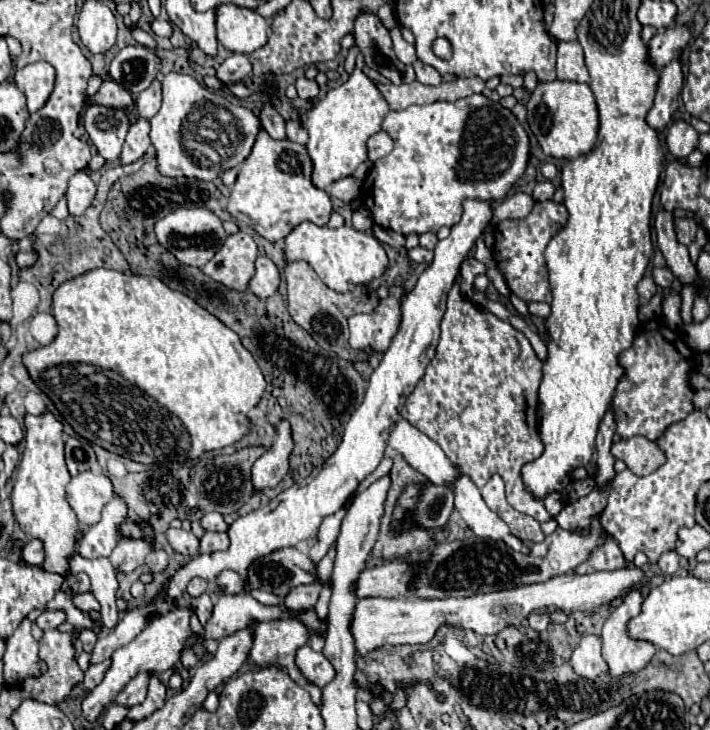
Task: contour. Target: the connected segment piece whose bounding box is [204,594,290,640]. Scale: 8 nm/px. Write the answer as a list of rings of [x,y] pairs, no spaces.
[[[220,594],[210,620],[204,624],[204,640],[222,640],[222,636],[236,632],[238,628],[246,628],[250,620],[268,622],[286,616],[290,616],[290,612],[284,608],[284,604],[264,606],[250,594]]]

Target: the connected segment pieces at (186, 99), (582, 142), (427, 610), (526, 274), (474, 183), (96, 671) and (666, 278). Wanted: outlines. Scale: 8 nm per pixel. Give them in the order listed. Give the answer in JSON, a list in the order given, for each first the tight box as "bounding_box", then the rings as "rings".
[{"bounding_box":[150,74,260,182],"rings":[[[166,74],[162,80],[162,94],[162,108],[150,120],[150,140],[156,148],[160,174],[210,182],[220,176],[220,170],[226,172],[244,162],[260,128],[258,116],[210,92],[190,74]]]},{"bounding_box":[526,80,598,160],"rings":[[[568,80],[538,84],[536,90],[530,94],[526,110],[528,110],[530,130],[534,132],[546,156],[570,160],[594,148],[598,136],[598,108],[588,84],[568,82]]]},{"bounding_box":[352,566,644,654],"rings":[[[628,566],[622,568],[618,572],[594,572],[594,574],[586,574],[586,576],[578,576],[578,574],[564,574],[564,576],[556,576],[550,578],[542,584],[530,584],[530,586],[518,586],[512,590],[500,590],[500,592],[492,592],[492,594],[476,594],[476,596],[468,596],[468,598],[442,598],[442,600],[414,600],[414,598],[364,598],[358,600],[356,612],[354,612],[354,624],[352,624],[352,634],[356,640],[356,650],[358,654],[368,654],[374,648],[384,646],[384,642],[390,644],[426,644],[434,638],[436,630],[440,624],[462,624],[462,628],[474,630],[476,634],[496,634],[506,626],[518,626],[522,624],[528,614],[532,612],[546,612],[552,614],[554,610],[564,610],[566,614],[570,612],[578,612],[578,610],[592,610],[600,604],[606,604],[610,600],[614,600],[622,590],[628,590],[630,586],[638,584],[642,580],[644,572],[640,568]]]},{"bounding_box":[494,200,568,304],"rings":[[[554,200],[536,202],[532,212],[522,220],[504,220],[494,228],[494,256],[498,258],[500,272],[506,278],[508,288],[526,304],[530,302],[552,302],[550,284],[548,284],[548,270],[544,262],[544,250],[548,242],[566,226],[568,212],[564,204]]]},{"bounding_box":[360,94,530,236],"rings":[[[474,94],[456,102],[434,102],[390,112],[384,118],[382,130],[392,136],[394,150],[374,162],[374,168],[362,182],[360,194],[378,226],[390,228],[404,236],[420,236],[424,232],[438,232],[442,226],[454,226],[462,216],[460,204],[466,198],[500,202],[512,184],[524,174],[530,152],[528,134],[516,116],[484,94]]]},{"bounding_box":[82,660,110,692],"rings":[[[106,660],[102,664],[94,664],[94,666],[88,668],[88,672],[84,674],[84,682],[82,682],[84,692],[90,692],[94,686],[98,686],[102,682],[102,676],[104,676],[108,666],[110,666],[110,660]]]},{"bounding_box":[652,268,674,288],"rings":[[[654,268],[652,276],[654,276],[654,282],[662,288],[670,288],[674,282],[674,274],[668,268]]]}]

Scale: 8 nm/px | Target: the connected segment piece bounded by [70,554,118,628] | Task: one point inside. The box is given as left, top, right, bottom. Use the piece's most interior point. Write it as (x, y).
(104, 585)

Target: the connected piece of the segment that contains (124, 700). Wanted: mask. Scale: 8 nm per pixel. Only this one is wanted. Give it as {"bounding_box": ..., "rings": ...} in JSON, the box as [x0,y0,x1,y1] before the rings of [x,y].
{"bounding_box":[116,672,150,708],"rings":[[[140,672],[138,676],[134,676],[134,678],[128,682],[128,686],[116,696],[116,704],[126,706],[126,708],[132,708],[132,706],[140,704],[140,702],[146,698],[148,678],[150,678],[150,674],[144,674],[144,672]]]}

